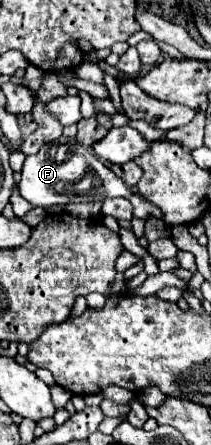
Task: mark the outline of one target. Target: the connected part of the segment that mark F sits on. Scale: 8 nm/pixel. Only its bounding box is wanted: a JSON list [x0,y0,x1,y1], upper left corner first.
[19,138,129,208]

